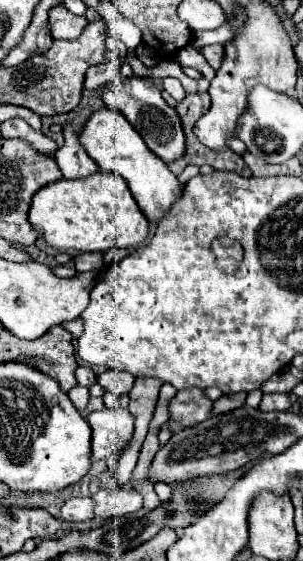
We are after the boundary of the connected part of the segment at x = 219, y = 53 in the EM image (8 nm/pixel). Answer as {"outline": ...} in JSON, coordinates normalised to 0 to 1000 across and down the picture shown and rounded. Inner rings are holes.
{"outline":[[[703,78],[703,82],[677,82],[677,89],[663,89],[663,96],[677,100],[677,107],[690,111],[690,118],[703,125],[716,125],[716,118],[729,118],[729,103],[736,103],[736,82],[729,78]]]}

